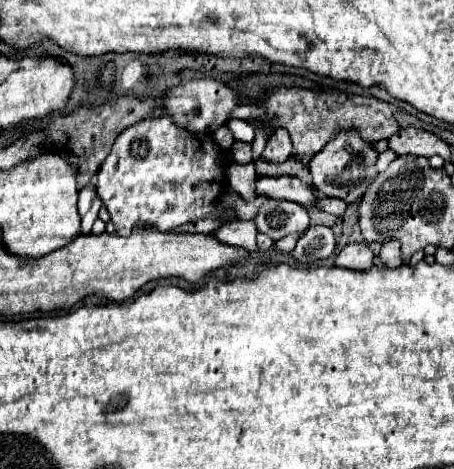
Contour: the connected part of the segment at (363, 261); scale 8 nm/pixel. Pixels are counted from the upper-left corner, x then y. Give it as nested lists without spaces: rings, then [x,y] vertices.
[[[348,244],[336,258],[336,266],[366,272],[374,266],[374,254],[366,244]]]

